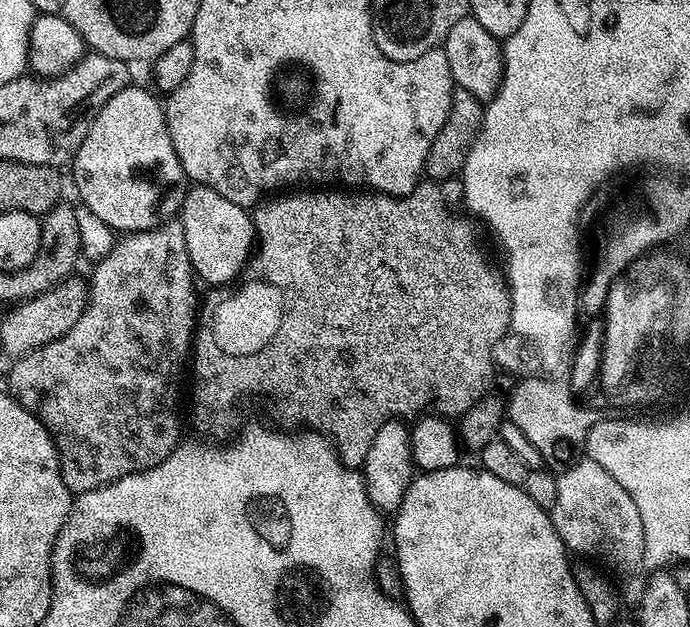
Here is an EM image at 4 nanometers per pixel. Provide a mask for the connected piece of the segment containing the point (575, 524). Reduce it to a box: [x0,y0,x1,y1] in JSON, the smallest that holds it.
[549,459,645,572]

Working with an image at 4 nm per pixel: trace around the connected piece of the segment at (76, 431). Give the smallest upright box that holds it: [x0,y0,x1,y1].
[6,219,198,494]

